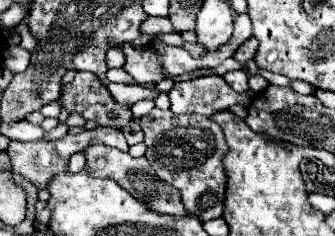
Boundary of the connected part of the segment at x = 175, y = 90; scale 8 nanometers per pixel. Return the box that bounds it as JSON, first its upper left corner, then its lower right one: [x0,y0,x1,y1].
[169,76,251,116]

